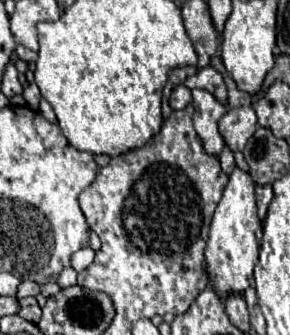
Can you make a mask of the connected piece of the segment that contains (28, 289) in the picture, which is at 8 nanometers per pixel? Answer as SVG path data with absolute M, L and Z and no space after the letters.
M25 280L21 282L19 286L19 292L17 292L17 298L25 298L25 296L37 296L39 294L39 284L33 282L33 280Z

